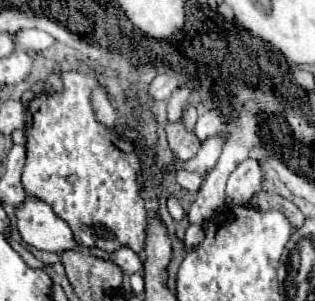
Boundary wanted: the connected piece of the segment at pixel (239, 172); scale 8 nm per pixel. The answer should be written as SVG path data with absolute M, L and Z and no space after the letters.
M245 159L227 181L227 203L247 205L255 191L261 189L261 167L255 159Z

